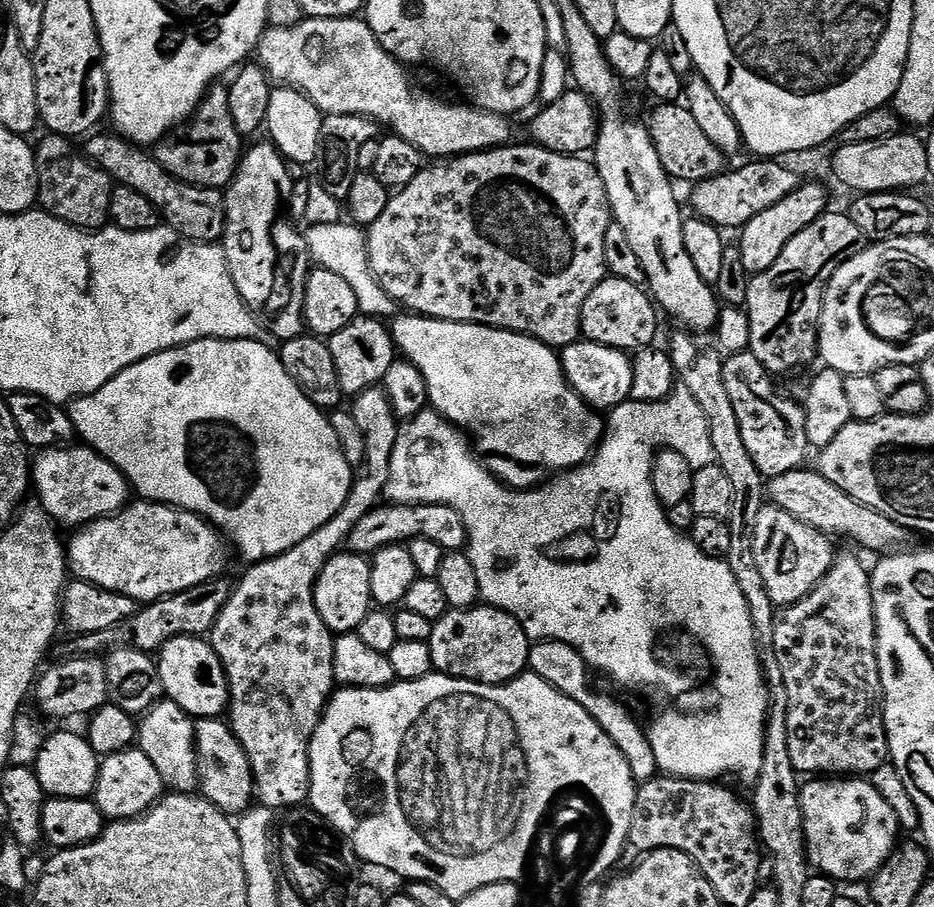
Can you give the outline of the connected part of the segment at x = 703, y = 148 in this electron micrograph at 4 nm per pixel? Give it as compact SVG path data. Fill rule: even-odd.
M657 103L652 117L646 120L648 133L652 135L654 150L658 150L658 158L662 158L662 166L666 174L671 176L673 181L692 180L699 182L709 180L715 176L721 176L726 171L726 157L710 138L698 126L694 114L683 103L675 104Z

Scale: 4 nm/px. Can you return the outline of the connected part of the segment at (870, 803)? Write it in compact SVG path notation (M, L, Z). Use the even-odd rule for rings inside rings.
M812 778L800 790L800 805L804 815L804 830L809 837L816 836L814 864L821 873L837 882L843 880L864 880L881 868L898 846L902 829L894 810L886 803L886 798L874 790L874 786L864 778Z

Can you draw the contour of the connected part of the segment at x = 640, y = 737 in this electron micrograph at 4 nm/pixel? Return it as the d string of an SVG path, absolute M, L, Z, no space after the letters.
M553 640L537 641L529 647L528 662L533 675L542 678L548 685L566 694L568 698L573 698L602 726L603 732L618 746L620 753L626 758L632 776L639 783L644 783L657 773L653 746L645 727L638 724L631 712L620 701L590 688L588 682L590 672L580 652L574 650L573 647L566 646L565 643Z

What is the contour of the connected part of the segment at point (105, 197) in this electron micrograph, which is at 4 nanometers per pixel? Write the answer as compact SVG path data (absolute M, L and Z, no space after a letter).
M45 135L45 140L35 145L36 169L38 170L38 204L48 215L76 228L99 230L109 223L110 194L114 181L107 172L75 148L66 136Z

